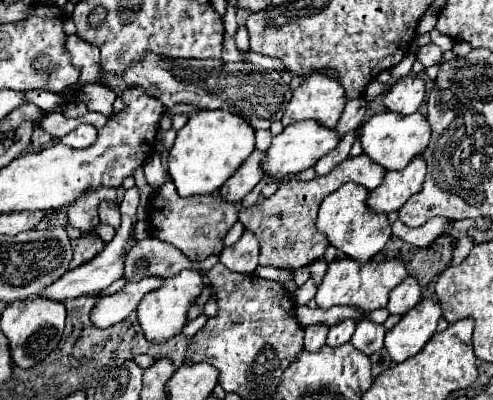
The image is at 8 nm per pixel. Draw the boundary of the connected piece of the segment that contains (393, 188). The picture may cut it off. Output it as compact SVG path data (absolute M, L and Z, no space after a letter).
M422 156L414 158L400 172L386 172L384 182L370 192L368 206L372 212L394 212L404 206L404 202L422 190L426 176L426 162Z

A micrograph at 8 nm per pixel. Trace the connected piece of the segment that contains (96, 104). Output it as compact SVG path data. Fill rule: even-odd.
M94 82L94 84L88 84L88 88L82 88L82 92L78 94L78 98L88 106L88 110L102 112L108 118L114 116L112 104L116 100L116 94L110 88Z

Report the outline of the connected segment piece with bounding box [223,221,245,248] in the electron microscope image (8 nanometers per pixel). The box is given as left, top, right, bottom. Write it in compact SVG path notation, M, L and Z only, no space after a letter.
M238 221L234 226L228 231L226 234L226 238L224 238L223 241L223 248L232 246L234 243L236 243L244 233L244 226L243 224Z

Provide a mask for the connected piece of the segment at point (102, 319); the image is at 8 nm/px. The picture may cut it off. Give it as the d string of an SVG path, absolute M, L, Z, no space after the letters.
M148 276L138 282L126 282L126 286L120 292L98 298L90 314L92 322L98 328L108 328L112 324L118 324L138 308L138 302L142 300L142 296L146 296L152 290L158 290L162 284L164 284L164 278L158 278L158 276Z

